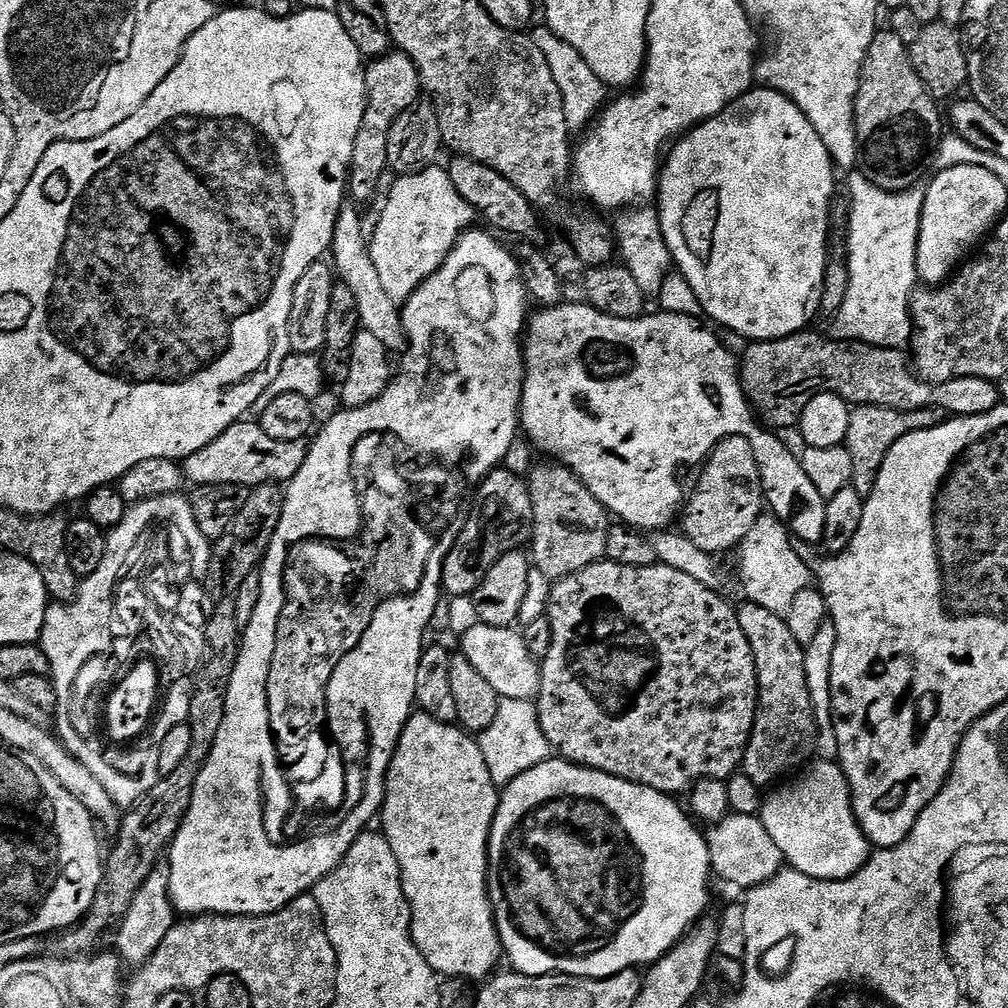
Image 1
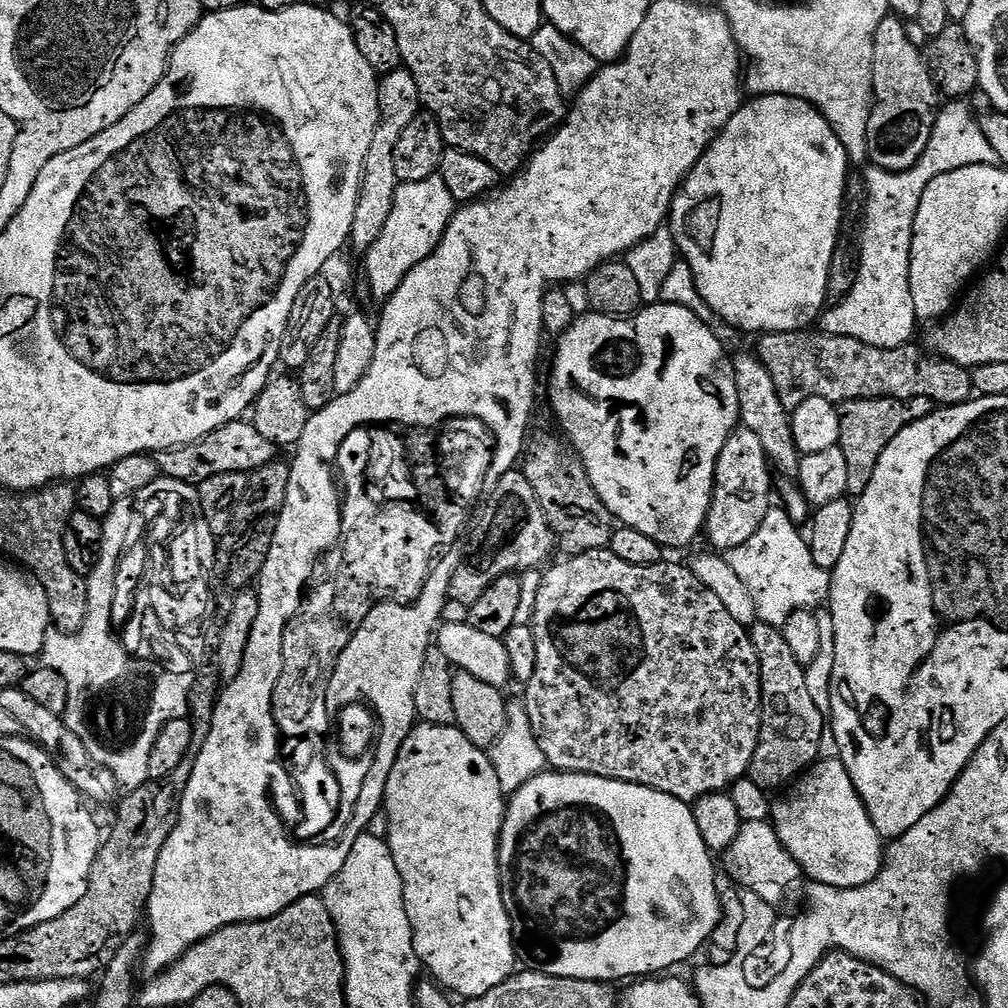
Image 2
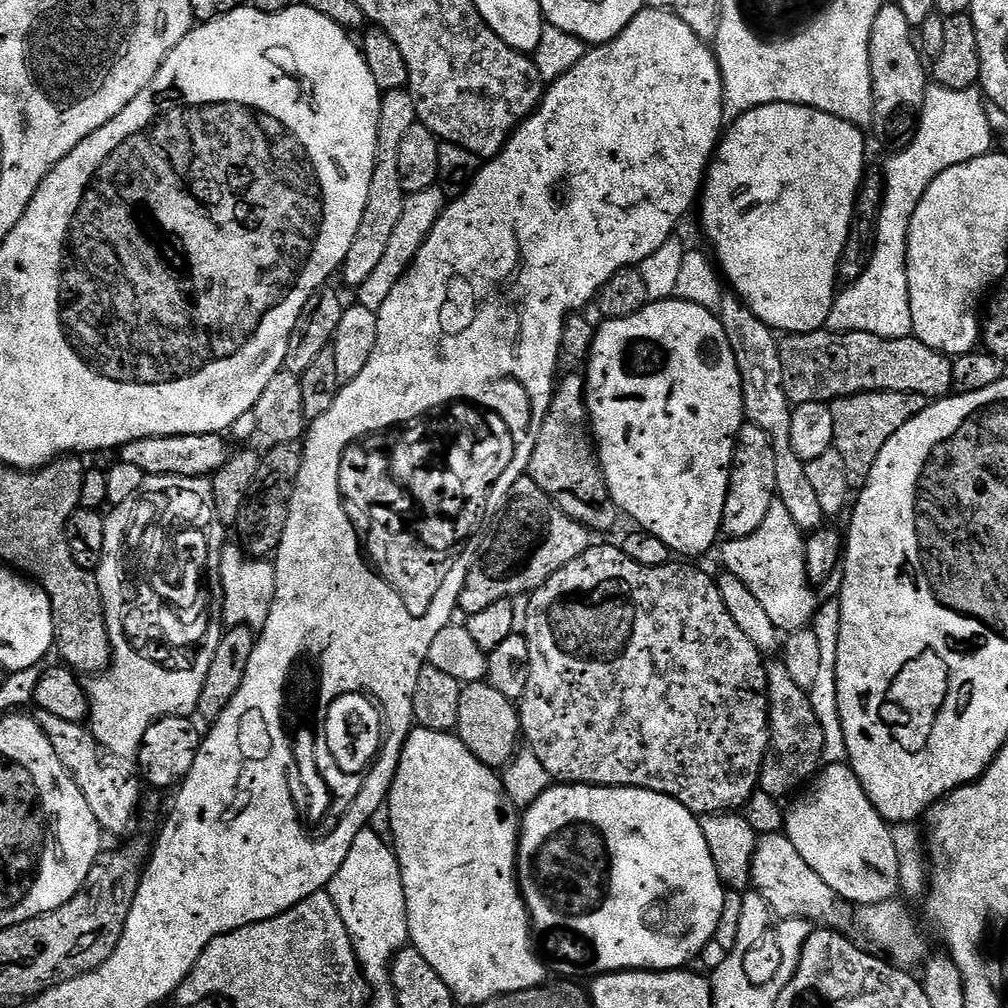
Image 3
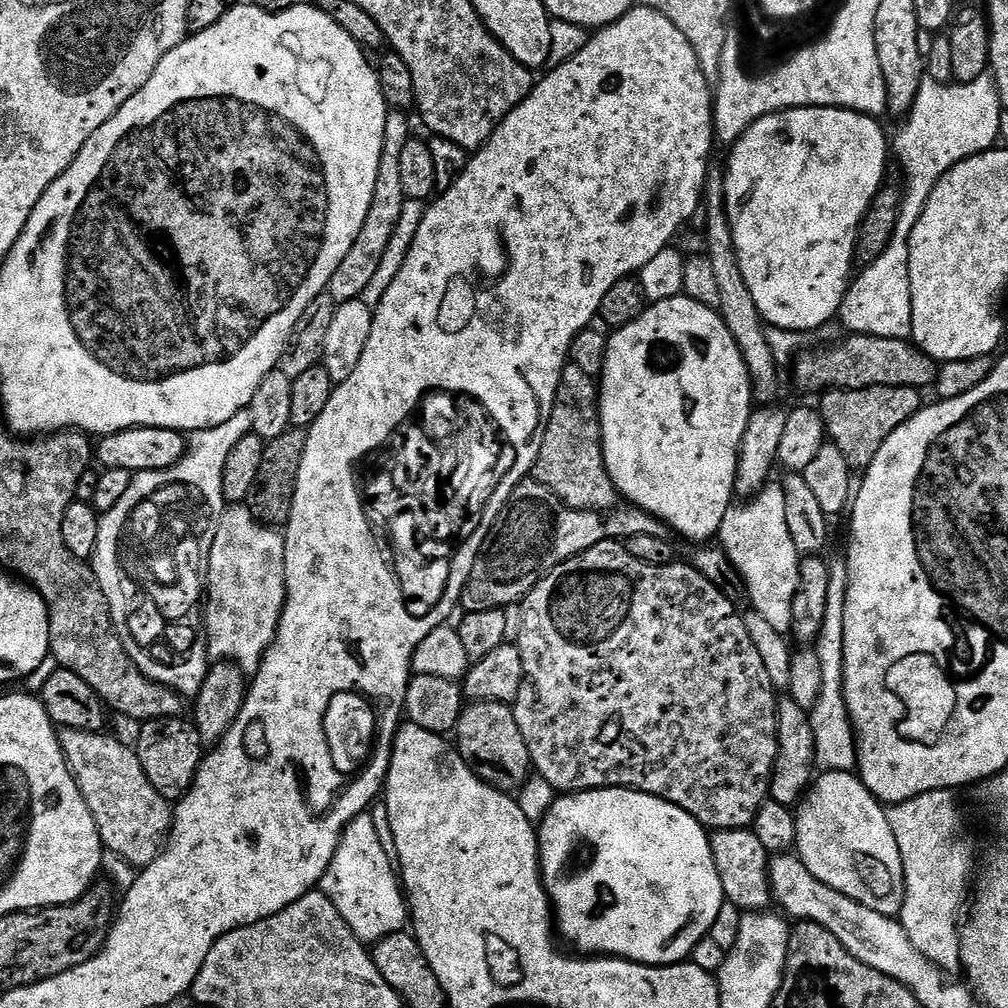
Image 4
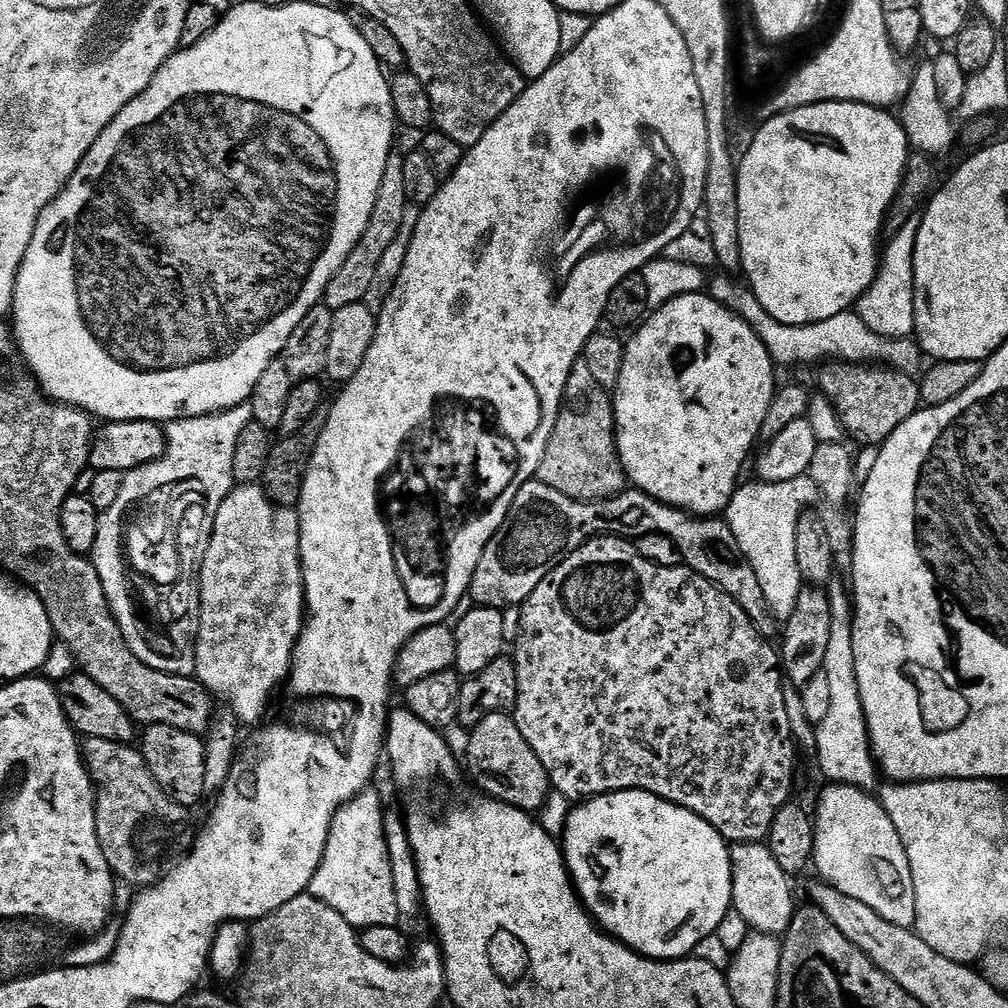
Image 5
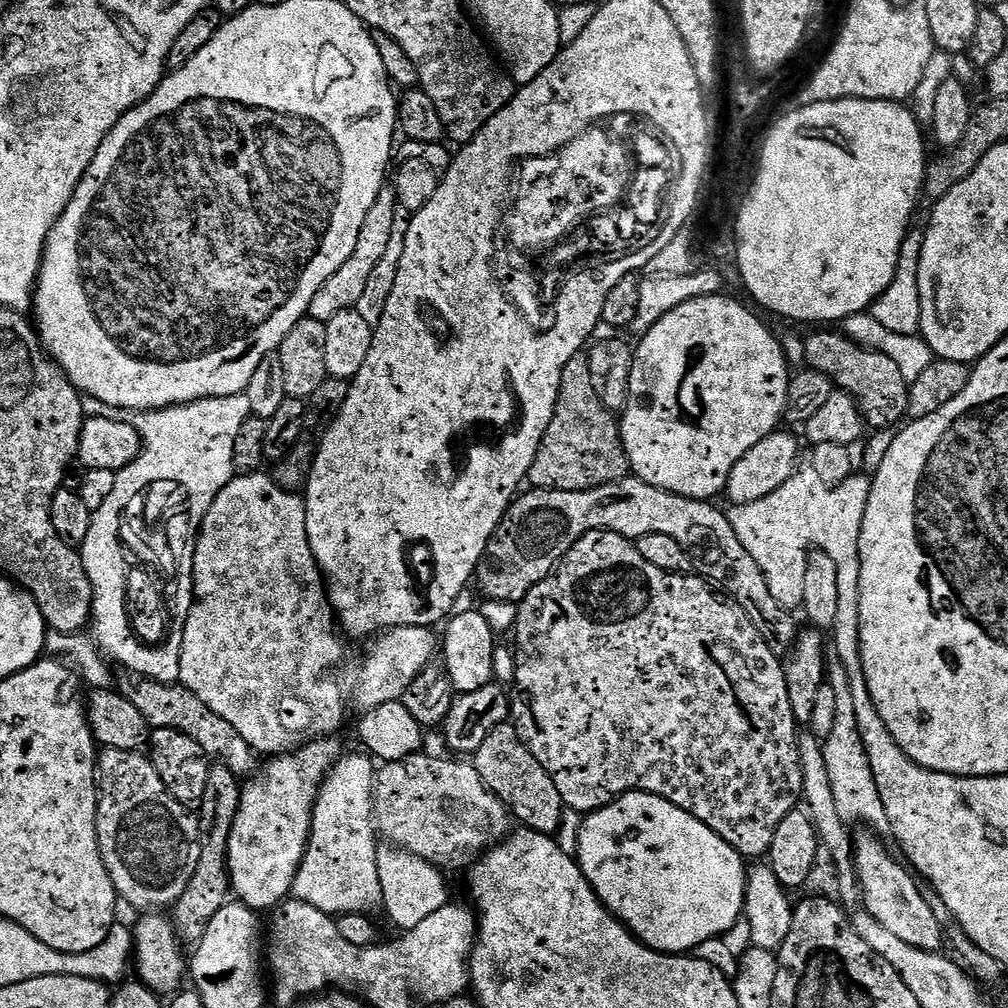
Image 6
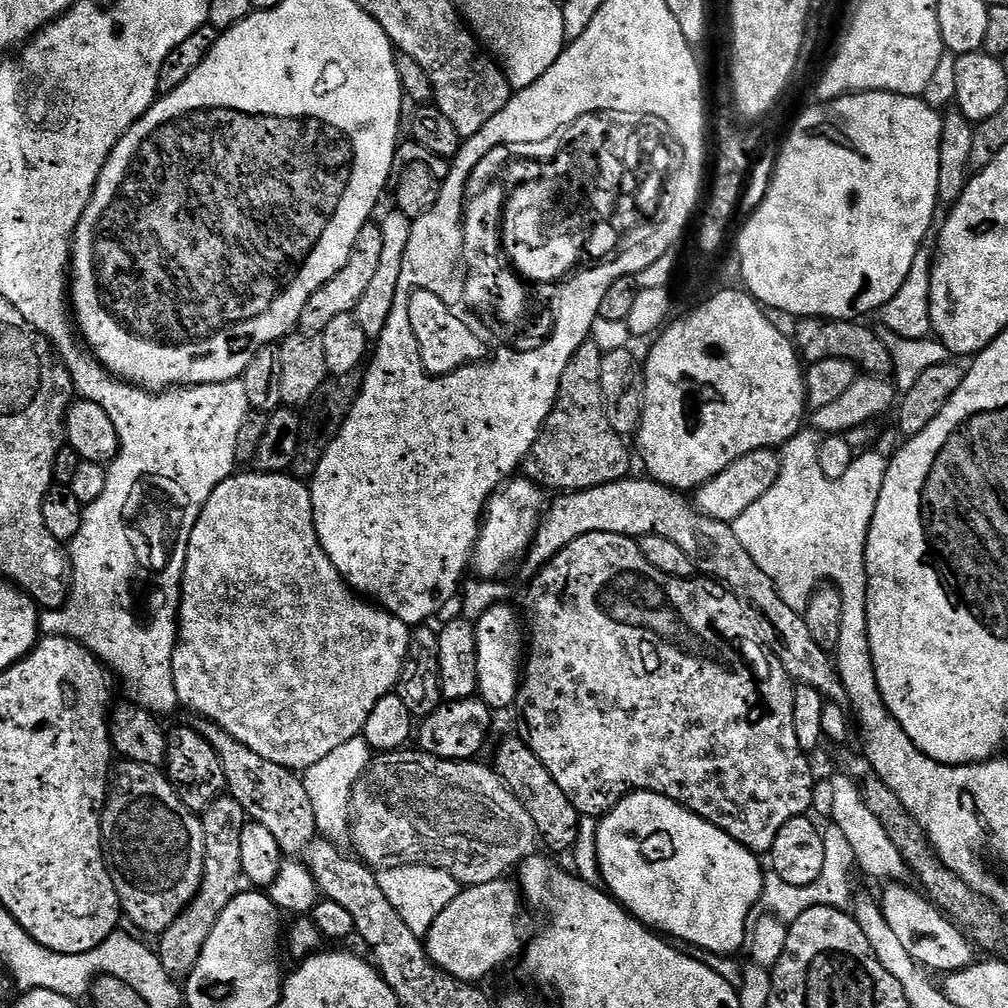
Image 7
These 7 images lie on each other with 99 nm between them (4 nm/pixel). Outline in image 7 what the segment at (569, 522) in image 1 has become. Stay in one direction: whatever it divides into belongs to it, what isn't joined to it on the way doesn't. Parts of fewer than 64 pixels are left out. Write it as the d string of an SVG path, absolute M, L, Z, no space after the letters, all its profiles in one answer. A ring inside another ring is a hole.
M591 342L578 346L574 358L566 366L562 374L560 389L556 395L556 407L548 415L548 421L541 428L534 446L528 451L522 465L522 472L527 479L540 485L545 490L556 494L569 492L585 492L588 488L597 488L610 482L618 482L629 475L632 468L632 456L628 453L625 437L619 436L610 426L610 418L606 418L604 399L602 398L602 358L604 353Z

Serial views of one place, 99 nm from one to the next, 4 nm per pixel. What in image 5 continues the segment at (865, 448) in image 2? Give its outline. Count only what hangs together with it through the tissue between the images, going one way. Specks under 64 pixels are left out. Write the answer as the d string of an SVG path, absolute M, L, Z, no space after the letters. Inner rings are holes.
M828 362L823 367L818 392L833 404L843 435L849 441L857 440L857 445L886 443L890 434L922 407L917 377L897 372L893 367L845 362Z

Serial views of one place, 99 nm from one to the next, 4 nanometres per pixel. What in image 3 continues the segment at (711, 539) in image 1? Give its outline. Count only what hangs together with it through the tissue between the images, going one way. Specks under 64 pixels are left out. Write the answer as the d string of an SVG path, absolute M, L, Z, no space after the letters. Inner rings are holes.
M745 423L736 437L736 454L732 458L730 486L726 494L726 506L722 514L720 527L725 537L737 540L746 538L762 526L766 514L770 514L770 506L777 503L776 483L774 482L774 446L766 434L758 426Z

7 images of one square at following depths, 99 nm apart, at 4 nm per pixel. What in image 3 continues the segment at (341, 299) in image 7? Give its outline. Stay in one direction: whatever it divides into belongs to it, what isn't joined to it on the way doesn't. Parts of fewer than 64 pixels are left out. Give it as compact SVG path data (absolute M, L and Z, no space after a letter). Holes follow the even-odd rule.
M399 88L383 93L380 102L380 125L378 126L378 148L374 178L370 178L370 198L366 198L366 210L362 210L362 226L358 226L358 234L354 234L354 242L346 254L344 265L339 275L344 276L352 290L358 290L370 274L374 274L380 259L386 254L386 246L398 221L402 219L402 206L405 193L402 190L402 178L398 174L398 150L402 146L402 138L406 138L406 130L417 123L416 107L411 91Z

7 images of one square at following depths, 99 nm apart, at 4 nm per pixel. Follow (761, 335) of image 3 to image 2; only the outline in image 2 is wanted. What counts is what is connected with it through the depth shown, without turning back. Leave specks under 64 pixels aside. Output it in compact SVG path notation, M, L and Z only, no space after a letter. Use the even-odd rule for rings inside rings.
M752 354L752 356L735 357L732 360L732 371L736 377L736 385L738 386L740 424L745 428L754 430L754 434L758 434L758 439L762 441L762 450L766 450L772 466L783 477L799 477L801 455L798 446L794 442L794 430L792 429L790 409L782 402L782 398L778 396L778 390L774 384L774 378L770 376L770 370L760 361L759 355Z

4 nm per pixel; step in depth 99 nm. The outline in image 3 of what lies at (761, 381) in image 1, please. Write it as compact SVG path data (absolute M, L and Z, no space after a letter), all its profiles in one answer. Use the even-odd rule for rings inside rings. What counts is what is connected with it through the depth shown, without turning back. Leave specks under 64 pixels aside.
M794 332L780 340L780 357L786 394L793 406L806 402L828 404L843 396L857 396L863 392L917 392L935 402L954 392L952 360L938 350L930 350L930 346L913 335L887 340L865 332Z

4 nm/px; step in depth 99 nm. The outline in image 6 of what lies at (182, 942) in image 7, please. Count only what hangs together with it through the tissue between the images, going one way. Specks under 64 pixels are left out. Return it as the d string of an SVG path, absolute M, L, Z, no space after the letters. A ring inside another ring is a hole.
M213 763L210 774L206 778L206 794L202 794L198 805L198 867L194 870L194 878L190 878L190 886L182 890L182 894L170 909L170 919L185 945L195 946L199 943L210 920L224 904L229 903L232 892L232 878L228 871L228 843L234 818L240 813L241 781L225 764Z

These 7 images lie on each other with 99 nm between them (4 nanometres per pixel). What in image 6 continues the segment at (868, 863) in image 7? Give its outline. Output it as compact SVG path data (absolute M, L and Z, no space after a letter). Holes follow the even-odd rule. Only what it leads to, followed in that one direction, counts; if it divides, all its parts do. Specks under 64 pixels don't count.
M832 658L827 661L826 682L834 690L834 726L830 734L823 737L822 743L826 771L830 774L830 791L834 794L834 802L838 802L838 814L849 826L869 824L873 833L887 833L886 810L878 794L878 782L874 782L874 770L870 770L870 758L866 758L866 746L862 746L862 734L858 734L858 714L854 714L850 678L840 660Z

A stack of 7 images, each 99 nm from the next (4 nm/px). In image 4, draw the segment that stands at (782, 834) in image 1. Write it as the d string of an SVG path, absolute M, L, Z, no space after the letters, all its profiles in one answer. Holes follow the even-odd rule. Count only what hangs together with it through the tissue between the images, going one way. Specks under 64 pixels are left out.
M820 772L812 781L803 800L795 809L796 814L796 847L800 861L826 886L846 894L846 898L854 898L862 906L870 910L878 910L878 914L899 917L904 905L904 871L902 870L902 854L898 850L898 842L894 838L894 830L890 830L888 813L885 805L870 794L870 790L856 772Z

